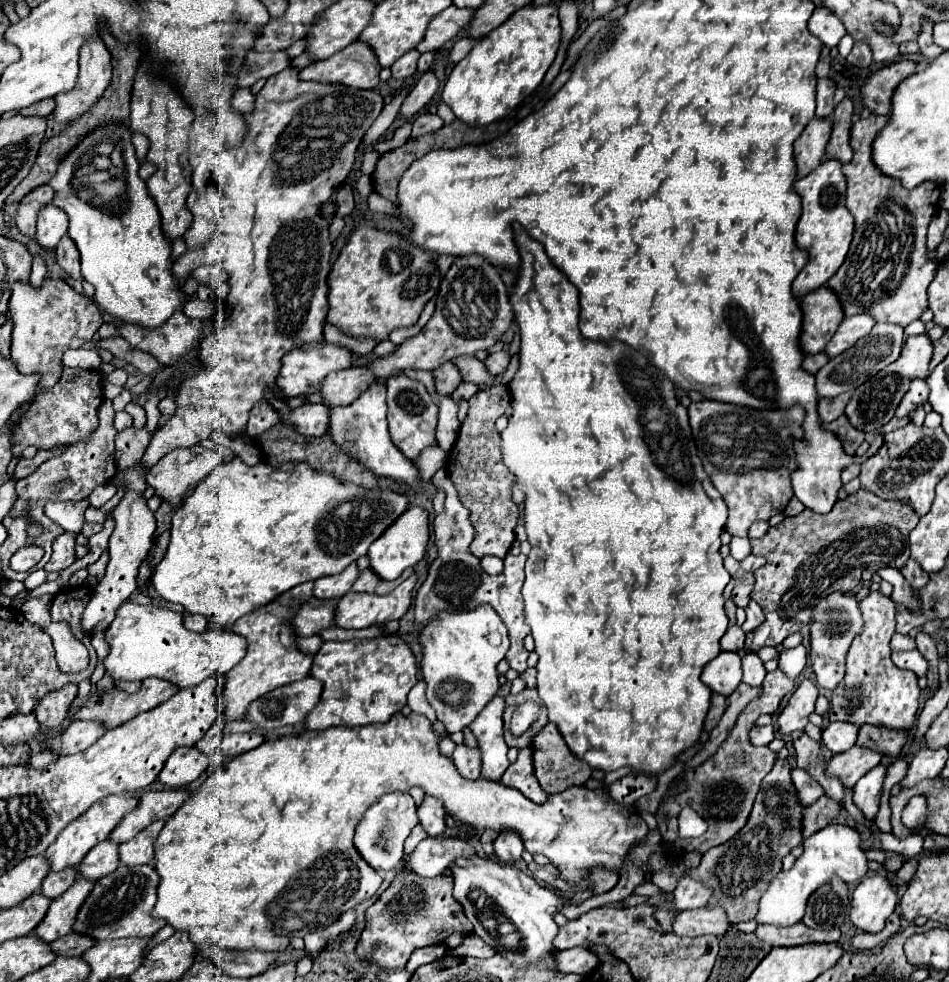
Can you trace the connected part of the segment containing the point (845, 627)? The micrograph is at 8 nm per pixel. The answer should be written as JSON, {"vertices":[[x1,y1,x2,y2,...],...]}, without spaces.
{"vertices":[[833,593,821,601,811,617,811,651,809,661,813,665,815,681,821,689,833,691,845,677,845,653,853,637,861,631,861,613,859,603,851,593]]}

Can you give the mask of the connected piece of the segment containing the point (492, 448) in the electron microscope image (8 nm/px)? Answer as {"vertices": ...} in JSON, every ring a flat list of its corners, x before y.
{"vertices":[[493,385,477,391,469,399,467,417,461,423,461,433,457,443,453,445,447,471,457,485,461,503,471,511,471,521,475,527,475,541,471,543,471,553,479,559,485,555,505,557,511,543,515,541,515,525,519,521,519,505,511,499,511,487,515,483,515,475,509,473,503,463,499,433,495,431,495,421,507,411,511,405,511,391,507,385]]}

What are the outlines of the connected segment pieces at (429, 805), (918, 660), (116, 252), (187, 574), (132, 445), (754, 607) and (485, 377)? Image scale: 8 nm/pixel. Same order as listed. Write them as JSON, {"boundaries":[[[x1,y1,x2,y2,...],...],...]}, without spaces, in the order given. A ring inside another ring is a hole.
{"boundaries":[[[425,795,425,801,419,805,417,815,419,815,419,823,423,825,427,835,437,837,437,835,441,835,445,831,445,815,447,813,445,813,443,805,435,797]],[[915,649,915,651,901,651,893,653,893,663,901,669,913,669,919,677,925,677,929,671,929,661]],[[107,125,89,133,87,139,83,139,77,149,61,161,57,175,49,185,55,189,53,203,69,217,69,237,81,253,83,279,95,287,95,301,115,319,153,331,167,323,175,311,183,309,189,303,189,297,173,275,171,241,161,227,157,205,137,171,139,161,131,143,131,129,127,125]],[[233,457,233,461,213,469,173,515,171,541,165,557,155,567,151,587,159,599,183,605,185,611,205,615,219,627,231,629,237,619,269,605,295,585,341,573,351,561,365,555,369,545,405,509,405,495,339,483,333,475,317,473,309,465,289,463,275,469,261,463,249,467,239,457]],[[129,427,123,433,117,433,115,459,117,459,119,469,125,469,125,467,137,463,143,457,143,453,149,445,149,439,151,439,151,435,145,429,135,429,135,427]],[[751,599,745,611,747,611,747,619,745,619,745,623,741,627,743,627,745,633,749,633,749,631,753,631,753,629,757,629,761,625,761,621,763,621,763,609,759,607,757,601]],[[457,357,455,365,461,369,461,375,465,381,473,381,473,383,493,383,499,375,493,375,487,371,487,367,483,365,483,361,479,361,477,357]]]}

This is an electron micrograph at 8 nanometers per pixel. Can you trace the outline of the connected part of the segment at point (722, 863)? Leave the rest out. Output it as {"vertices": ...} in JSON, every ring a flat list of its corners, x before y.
{"vertices":[[765,777,761,789,757,793,753,811,745,823,745,827,727,843,709,849,701,863,693,869,686,869,683,860,669,858,667,867,649,874,646,881,651,881,661,890,672,893,683,873,693,877,695,881,711,887,713,895,707,907,723,907,731,925,741,921,751,921,759,911,759,899,775,877,775,869,781,871,781,859,803,841,803,805,797,801,797,793,793,791,791,777]]}

